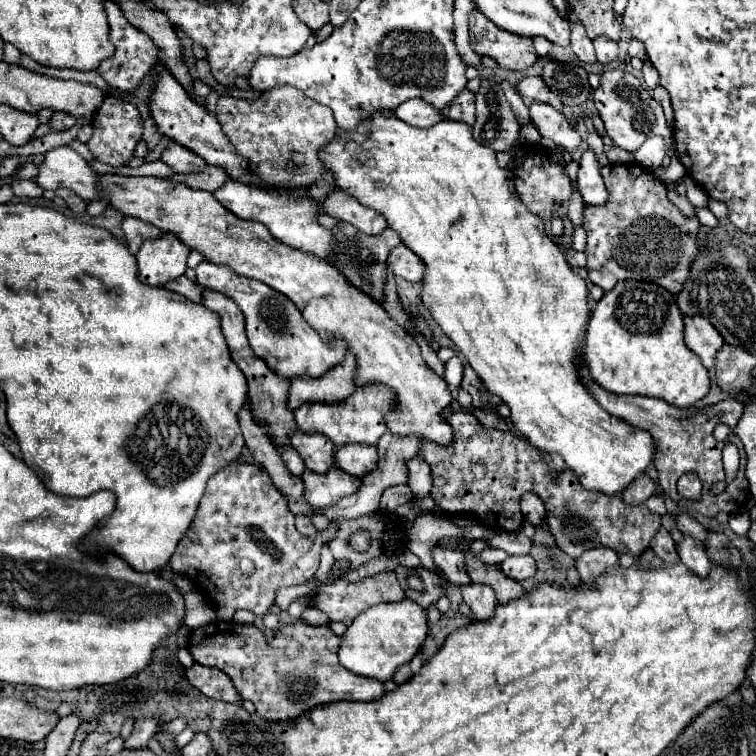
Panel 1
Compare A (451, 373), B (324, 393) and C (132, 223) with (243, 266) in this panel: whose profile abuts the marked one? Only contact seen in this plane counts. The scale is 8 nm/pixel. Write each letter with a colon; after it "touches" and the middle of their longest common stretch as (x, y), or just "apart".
A: touches (447, 384)
B: touches (356, 366)
C: touches (146, 221)

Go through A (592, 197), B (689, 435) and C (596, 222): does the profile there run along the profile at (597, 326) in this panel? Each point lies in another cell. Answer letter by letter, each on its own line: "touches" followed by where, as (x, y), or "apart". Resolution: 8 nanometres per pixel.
A: apart
B: touches (632, 395)
C: touches (643, 280)

